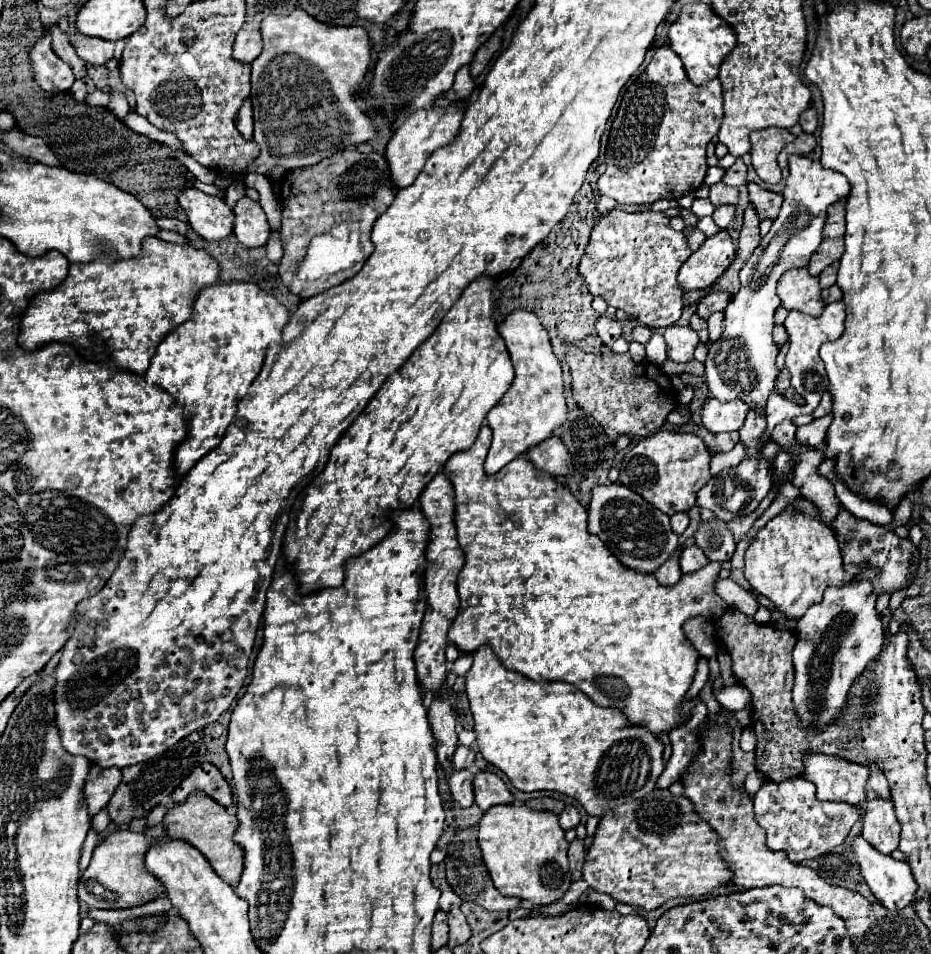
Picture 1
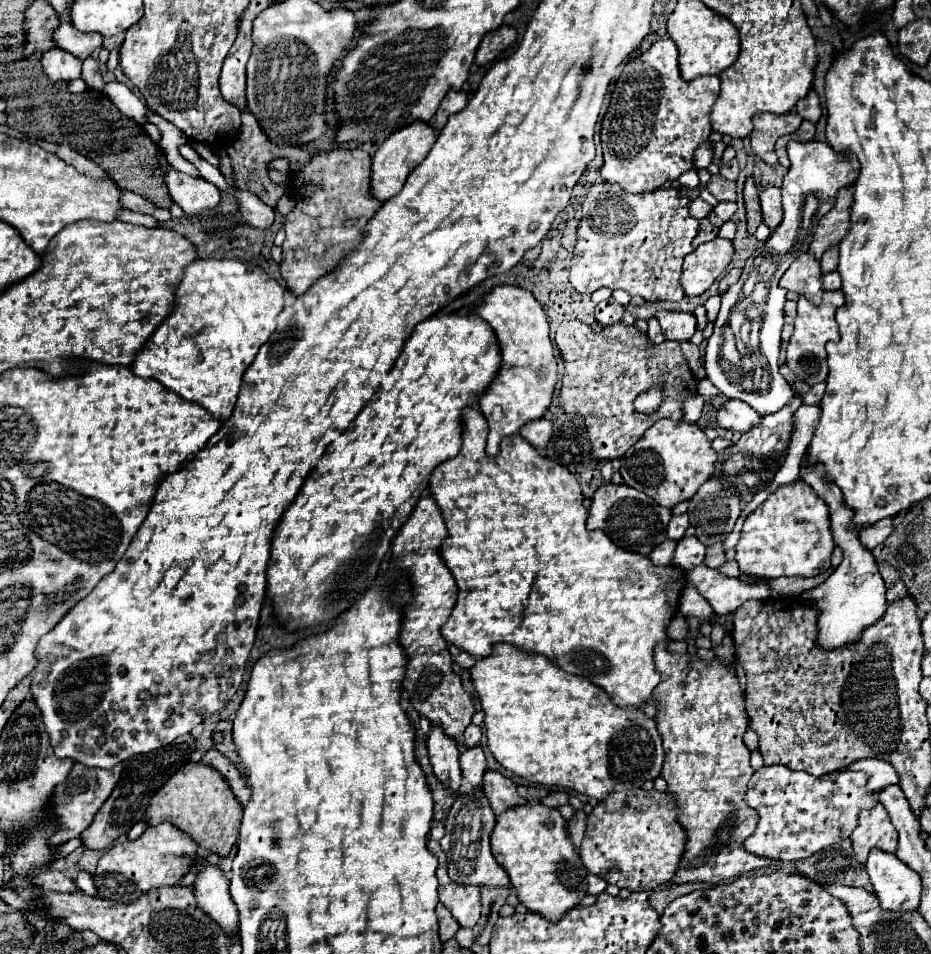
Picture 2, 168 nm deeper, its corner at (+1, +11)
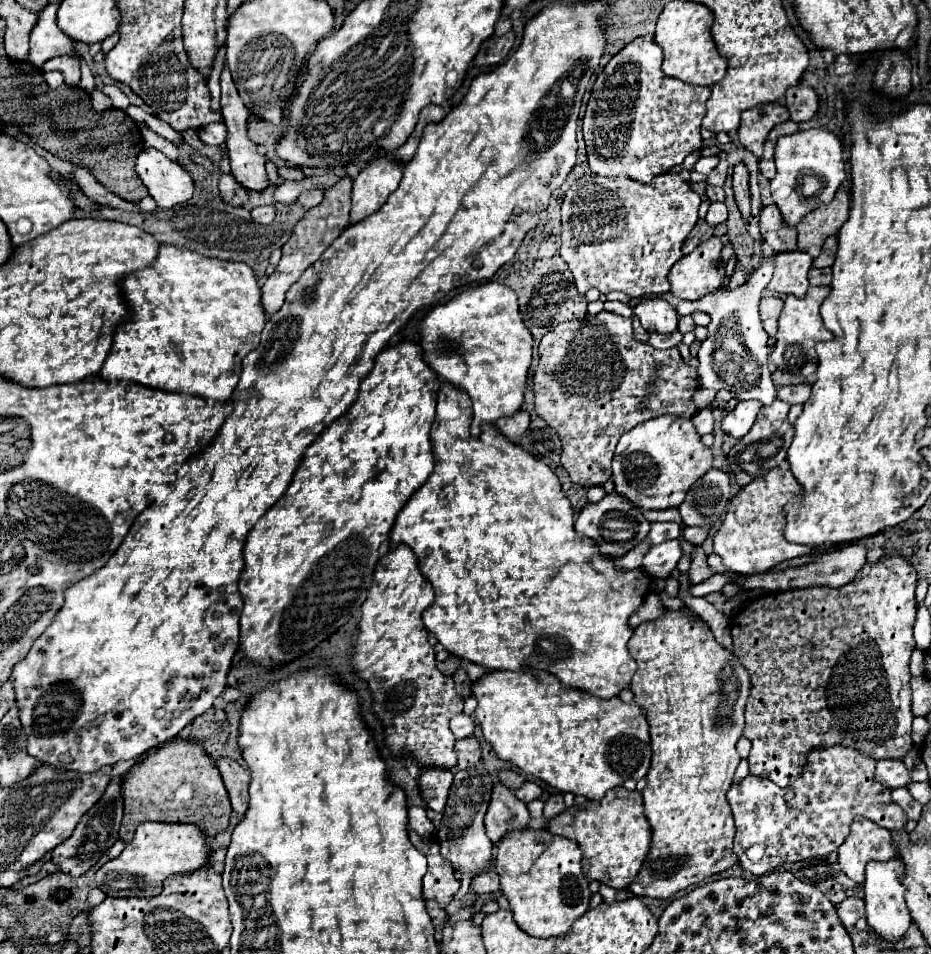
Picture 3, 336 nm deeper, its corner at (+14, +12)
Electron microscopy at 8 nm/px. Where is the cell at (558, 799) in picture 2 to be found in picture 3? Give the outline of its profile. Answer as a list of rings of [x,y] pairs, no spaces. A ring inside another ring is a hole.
[[[525,782],[519,790],[515,790],[515,796],[527,804],[531,800],[539,800],[541,798],[541,792],[543,790],[535,782]]]

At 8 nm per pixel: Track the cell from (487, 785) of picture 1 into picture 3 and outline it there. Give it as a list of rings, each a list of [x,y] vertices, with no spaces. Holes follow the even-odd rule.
[[[503,784],[493,786],[489,810],[485,814],[485,828],[491,842],[501,840],[501,836],[513,828],[529,826],[529,810],[517,800],[517,796]]]

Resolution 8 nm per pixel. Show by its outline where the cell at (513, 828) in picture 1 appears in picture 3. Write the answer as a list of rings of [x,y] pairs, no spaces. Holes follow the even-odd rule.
[[[511,830],[507,832],[495,848],[495,870],[501,876],[501,892],[509,900],[509,906],[513,910],[515,922],[531,936],[537,938],[549,938],[549,936],[559,936],[569,932],[571,924],[585,912],[589,910],[589,880],[585,878],[581,870],[581,850],[577,844],[573,844],[567,838],[555,836],[547,830]]]

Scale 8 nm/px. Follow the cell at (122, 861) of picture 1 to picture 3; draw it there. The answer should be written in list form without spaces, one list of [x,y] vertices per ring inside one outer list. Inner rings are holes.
[[[143,822],[133,840],[125,846],[125,850],[105,862],[97,874],[97,888],[113,898],[131,898],[131,896],[155,896],[161,892],[161,884],[167,876],[173,874],[189,874],[199,870],[207,862],[205,836],[199,832],[195,824],[165,824],[165,822]]]

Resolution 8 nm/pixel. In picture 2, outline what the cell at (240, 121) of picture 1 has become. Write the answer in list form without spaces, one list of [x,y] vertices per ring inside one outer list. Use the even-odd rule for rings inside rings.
[[[248,109],[242,113],[242,127],[240,127],[240,133],[238,137],[234,139],[232,147],[228,149],[228,155],[232,159],[232,169],[234,169],[234,181],[236,181],[236,187],[240,191],[250,191],[254,193],[256,197],[260,197],[266,205],[270,207],[276,207],[278,199],[284,195],[286,187],[284,185],[274,185],[270,179],[268,179],[268,171],[266,171],[266,165],[272,161],[272,159],[278,159],[278,157],[286,157],[290,161],[290,169],[294,173],[298,173],[300,169],[304,169],[304,165],[308,165],[310,161],[310,155],[308,151],[304,149],[296,149],[296,147],[276,147],[274,143],[268,141],[268,137],[262,133],[258,121],[254,119],[254,115],[248,113]]]

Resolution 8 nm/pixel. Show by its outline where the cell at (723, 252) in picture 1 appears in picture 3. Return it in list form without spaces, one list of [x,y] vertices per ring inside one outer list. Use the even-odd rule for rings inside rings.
[[[713,236],[683,256],[669,272],[671,294],[683,300],[699,300],[721,288],[725,282],[725,270],[719,268],[721,248],[721,240]]]

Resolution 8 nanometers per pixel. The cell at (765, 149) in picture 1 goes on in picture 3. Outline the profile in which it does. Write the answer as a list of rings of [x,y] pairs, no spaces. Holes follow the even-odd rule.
[[[763,104],[741,114],[741,126],[737,130],[739,142],[757,158],[763,154],[763,142],[775,124],[789,120],[789,110],[783,104]]]

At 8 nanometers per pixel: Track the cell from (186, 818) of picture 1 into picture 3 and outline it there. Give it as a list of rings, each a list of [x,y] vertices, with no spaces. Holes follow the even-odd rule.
[[[173,740],[163,744],[155,754],[145,756],[131,768],[123,784],[125,816],[119,830],[119,838],[129,842],[139,824],[147,820],[157,822],[193,822],[207,838],[225,832],[229,826],[231,804],[225,784],[219,776],[215,762],[205,750],[191,740]],[[187,786],[187,798],[179,796],[179,790]]]

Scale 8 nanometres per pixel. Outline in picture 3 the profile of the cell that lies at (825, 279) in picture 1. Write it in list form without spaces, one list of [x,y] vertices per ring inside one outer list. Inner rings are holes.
[[[829,236],[821,248],[821,254],[813,260],[813,266],[815,268],[827,268],[833,264],[835,260],[835,250],[837,250],[837,238],[835,236]]]

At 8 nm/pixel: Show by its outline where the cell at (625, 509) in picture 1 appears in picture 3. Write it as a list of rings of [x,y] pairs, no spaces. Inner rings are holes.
[[[617,492],[605,494],[595,504],[585,504],[575,522],[575,530],[579,534],[595,540],[601,546],[601,552],[607,556],[613,556],[613,558],[625,556],[639,542],[643,542],[649,534],[649,528],[651,528],[651,524],[645,520],[643,510],[639,506],[633,506],[623,494],[617,494]]]

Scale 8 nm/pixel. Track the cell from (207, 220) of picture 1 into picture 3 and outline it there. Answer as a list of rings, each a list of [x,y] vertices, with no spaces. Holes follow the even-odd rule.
[[[145,148],[139,154],[135,170],[161,208],[187,202],[195,192],[189,172],[181,164],[167,160],[167,156],[155,148]]]

